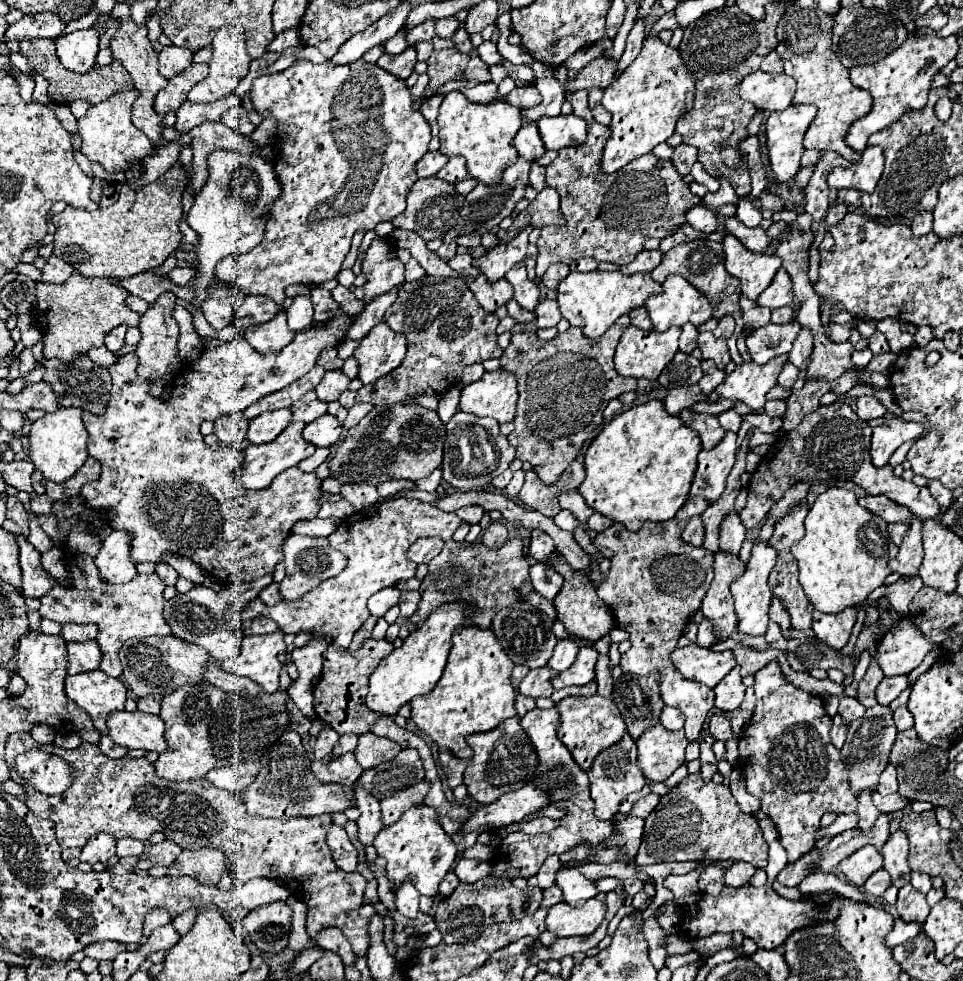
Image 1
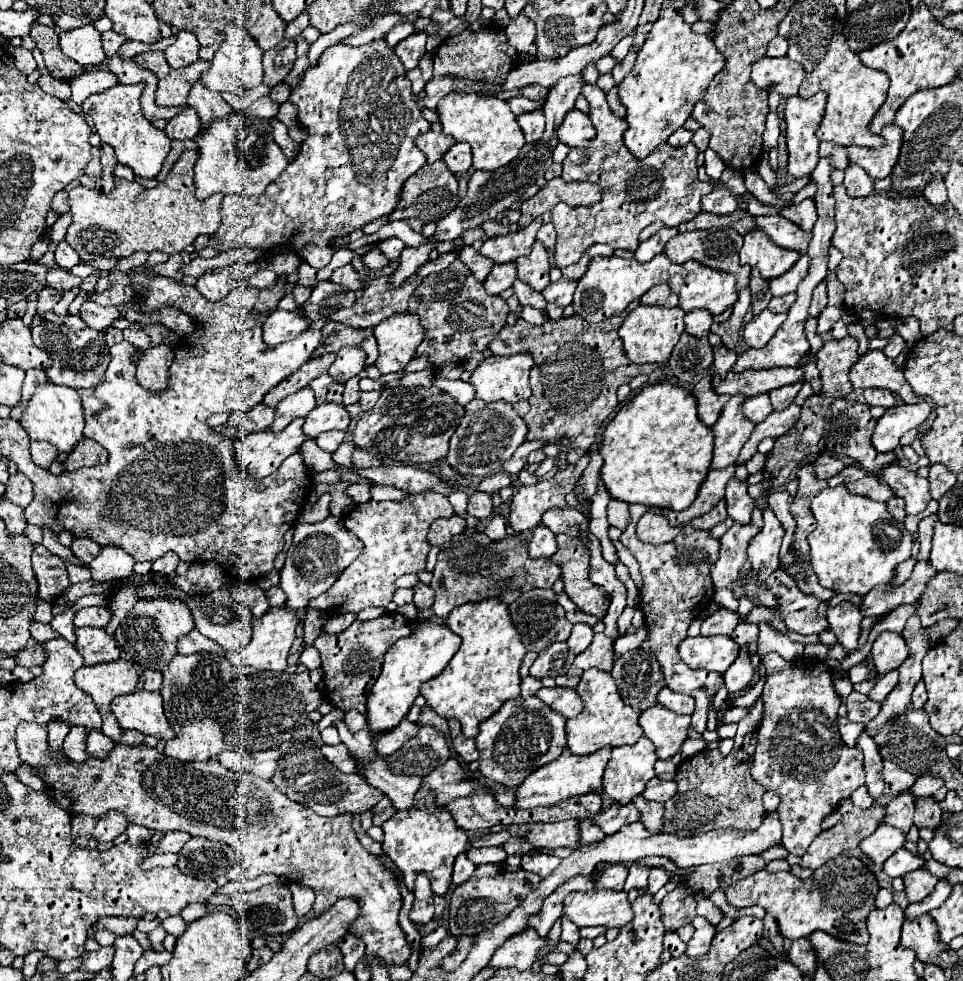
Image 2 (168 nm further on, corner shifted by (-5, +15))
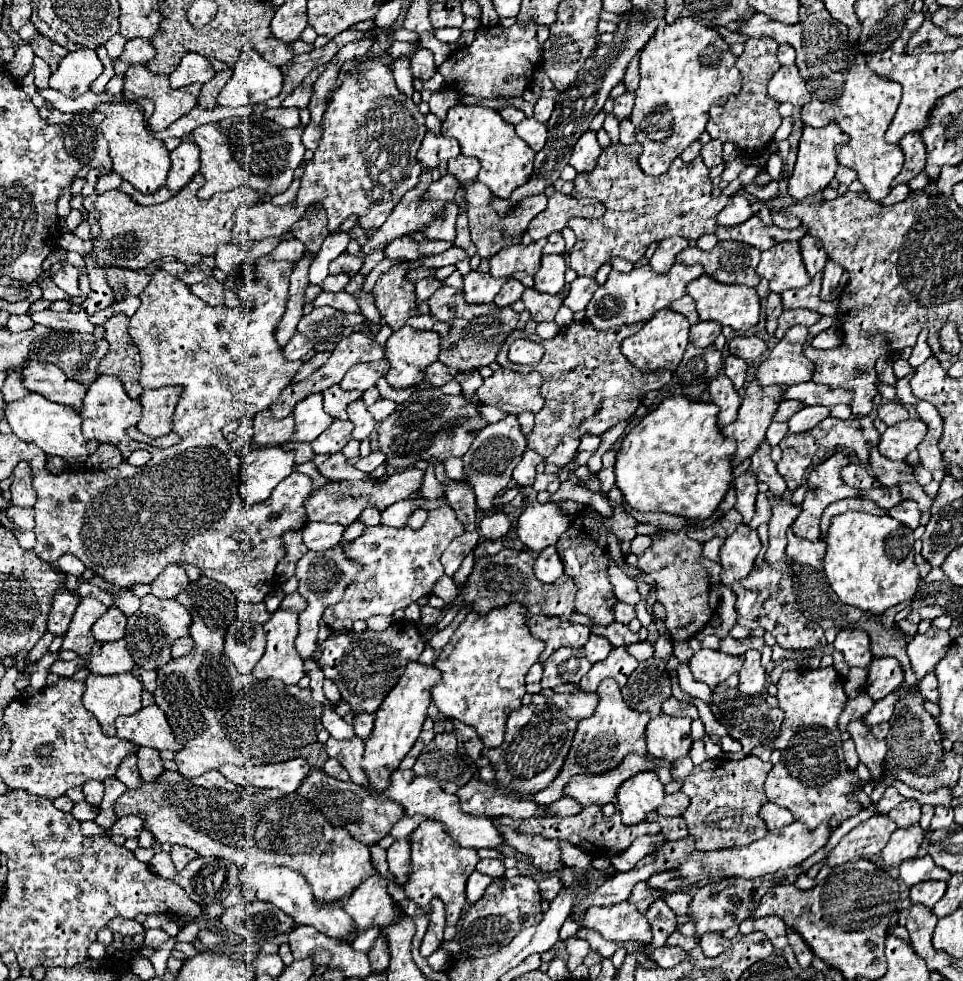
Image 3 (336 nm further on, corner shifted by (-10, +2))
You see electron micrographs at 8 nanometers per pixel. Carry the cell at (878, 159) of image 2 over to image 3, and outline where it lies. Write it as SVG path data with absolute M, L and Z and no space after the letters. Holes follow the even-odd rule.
M908 132L900 140L900 148L904 152L906 162L904 162L902 172L896 176L894 184L910 182L916 174L920 174L924 170L924 162L926 162L926 148L924 148L924 142L922 142L918 132Z

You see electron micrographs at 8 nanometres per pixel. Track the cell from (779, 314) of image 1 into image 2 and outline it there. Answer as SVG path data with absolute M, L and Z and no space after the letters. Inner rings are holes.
M791 293L791 295L781 295L781 297L773 297L773 299L769 301L767 309L773 311L773 313L787 313L789 307L795 303L795 299L797 299L795 293Z

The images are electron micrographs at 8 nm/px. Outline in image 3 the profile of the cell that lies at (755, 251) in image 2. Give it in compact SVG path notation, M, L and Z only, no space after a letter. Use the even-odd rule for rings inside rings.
M780 242L762 252L756 274L766 278L770 282L770 290L778 294L790 288L802 288L810 282L800 258L798 242Z

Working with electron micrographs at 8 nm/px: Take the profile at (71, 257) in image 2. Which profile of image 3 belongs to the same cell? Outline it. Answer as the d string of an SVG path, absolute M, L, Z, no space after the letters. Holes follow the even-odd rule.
M64 264L54 276L52 276L54 284L60 286L66 294L70 296L80 296L78 290L78 268L74 268L72 264Z

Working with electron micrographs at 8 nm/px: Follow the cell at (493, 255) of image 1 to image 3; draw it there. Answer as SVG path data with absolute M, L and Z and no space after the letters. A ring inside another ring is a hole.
M538 240L528 246L514 244L514 246L502 248L498 254L490 258L490 274L494 278L512 276L518 270L536 274L540 270L540 258L542 258L544 246L546 246L546 240Z

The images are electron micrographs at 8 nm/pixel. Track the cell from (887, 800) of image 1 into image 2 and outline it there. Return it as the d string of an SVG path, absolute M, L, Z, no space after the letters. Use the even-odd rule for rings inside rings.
M925 775L925 777L919 777L915 781L915 785L911 787L911 793L915 797L933 797L941 787L943 787L943 779L941 777Z

